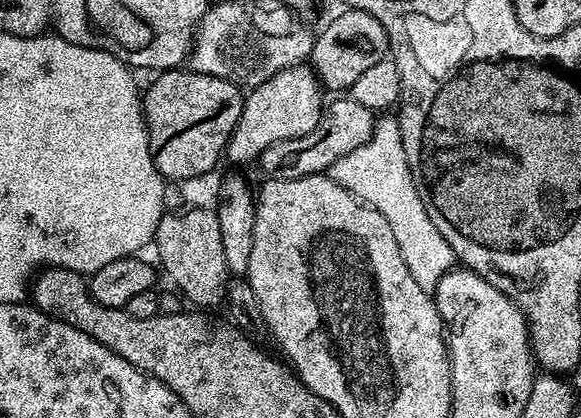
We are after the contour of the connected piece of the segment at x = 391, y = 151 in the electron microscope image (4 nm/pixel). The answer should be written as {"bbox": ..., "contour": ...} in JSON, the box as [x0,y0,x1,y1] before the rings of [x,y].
{"bbox":[329,113,457,292],"contour":[[[391,113],[376,118],[375,132],[369,141],[365,141],[361,149],[353,149],[353,153],[345,153],[345,157],[333,161],[329,178],[368,207],[377,209],[377,213],[389,221],[389,229],[393,229],[397,249],[401,249],[401,257],[405,257],[405,265],[409,265],[413,281],[417,281],[421,289],[434,292],[441,277],[456,266],[457,260],[453,249],[449,249],[449,241],[445,241],[445,237],[437,233],[437,225],[429,221],[429,213],[417,193],[417,185],[413,185],[413,173],[409,173],[398,118]]]}

